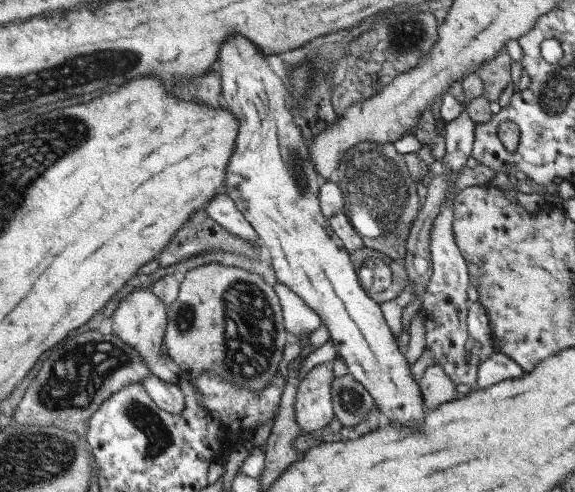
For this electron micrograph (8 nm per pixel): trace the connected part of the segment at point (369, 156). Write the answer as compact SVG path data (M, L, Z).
M358 143L339 157L333 179L343 193L342 212L359 233L363 246L399 262L405 258L411 222L417 215L415 184L403 155L390 143Z

